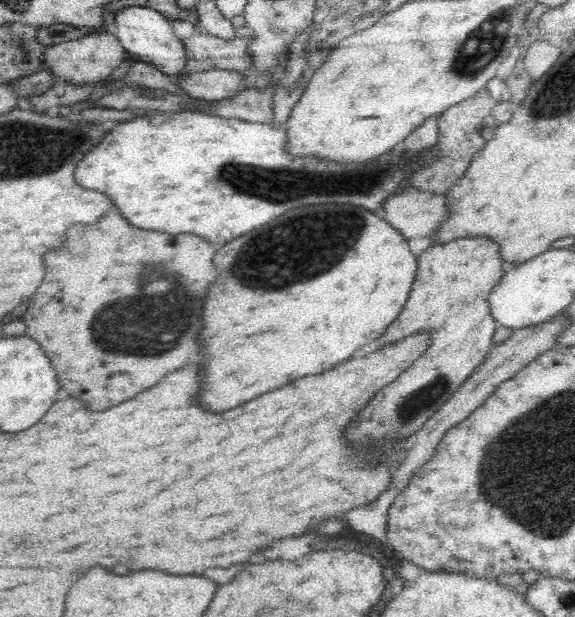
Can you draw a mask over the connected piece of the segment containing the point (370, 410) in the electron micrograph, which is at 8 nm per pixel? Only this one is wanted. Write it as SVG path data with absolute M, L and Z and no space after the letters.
M487 236L460 237L442 244L434 244L425 248L417 259L417 275L413 281L413 287L405 309L401 317L397 317L387 333L383 335L383 346L392 344L397 339L403 339L407 335L413 335L421 330L431 332L431 343L423 351L423 357L417 359L409 369L399 376L393 385L389 383L387 389L377 391L375 397L355 415L353 425L349 427L349 437L355 443L367 443L369 439L385 439L385 437L397 437L407 439L411 433L423 427L423 423L441 407L449 397L461 387L461 384L481 365L490 352L493 335L497 329L497 322L491 316L489 295L493 293L495 285L504 277L507 265L501 260L499 244L493 238Z

